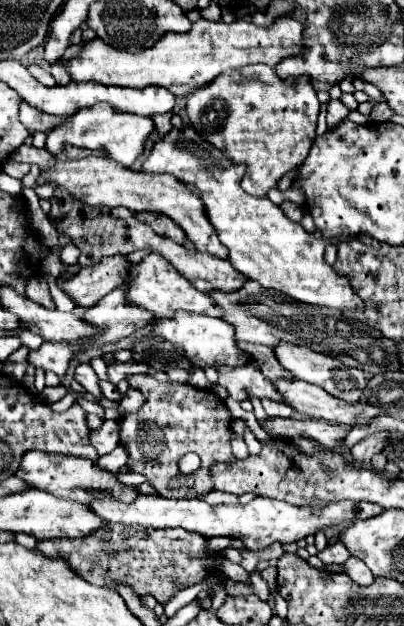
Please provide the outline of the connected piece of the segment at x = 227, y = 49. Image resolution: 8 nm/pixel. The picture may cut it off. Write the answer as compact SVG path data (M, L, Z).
M283 16L273 22L269 28L261 28L255 24L249 24L245 20L237 20L231 24L223 22L209 22L199 20L193 24L193 28L185 34L169 32L165 34L155 46L139 50L135 54L117 50L99 38L85 44L85 48L65 66L71 72L71 78L77 82L101 82L105 86L131 86L131 88L145 88L145 86L163 86L169 92L173 92L177 98L185 98L191 92L207 86L213 82L219 74L225 70L241 68L247 64L267 64L275 66L287 56L299 54L301 50L301 32L303 24L297 20Z

